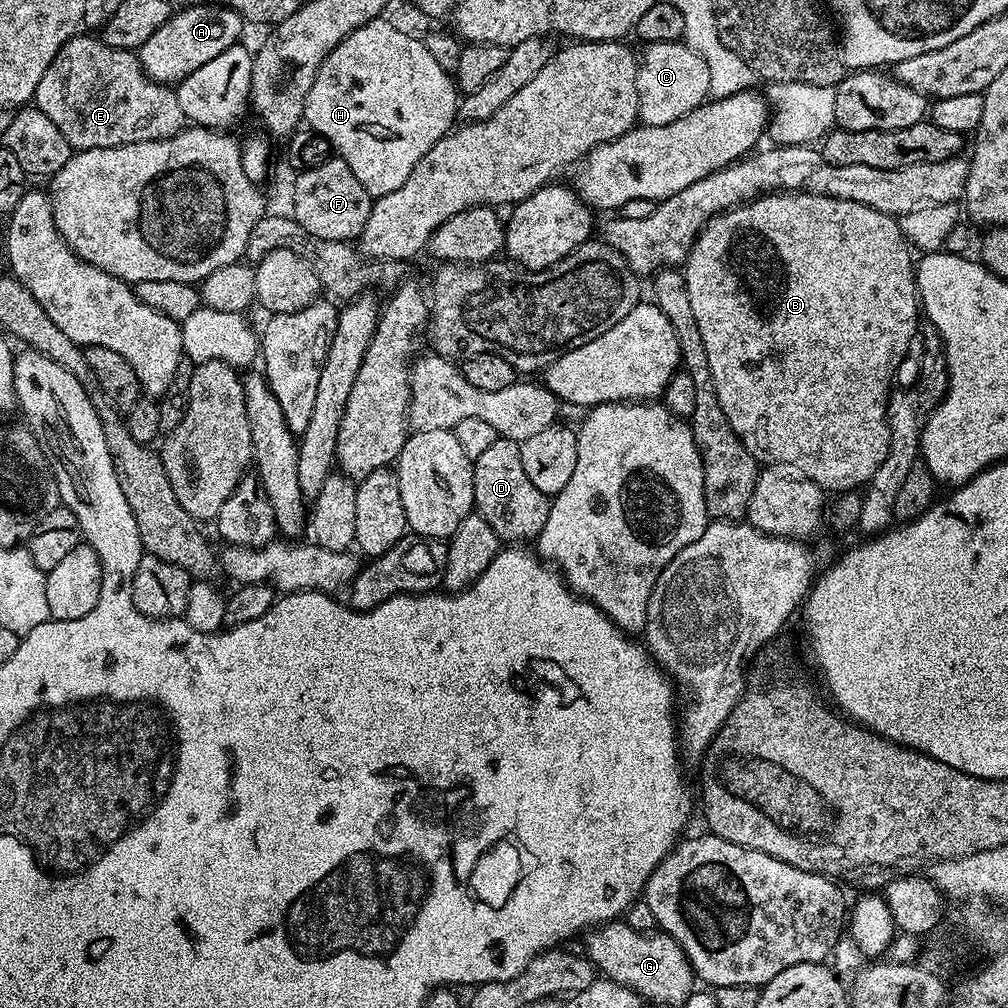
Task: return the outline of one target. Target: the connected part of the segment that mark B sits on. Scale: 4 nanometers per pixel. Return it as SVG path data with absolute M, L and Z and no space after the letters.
M773 192L760 196L738 208L721 212L700 232L682 265L686 290L690 290L690 307L694 310L694 319L698 321L702 342L706 342L706 359L710 361L710 378L714 378L718 406L722 406L726 422L730 422L734 434L738 434L746 450L750 450L757 461L768 466L783 466L805 480L814 481L828 494L848 494L863 489L874 470L882 466L890 450L888 398L894 388L892 379L916 336L920 320L922 324L914 256L912 260L908 251L910 245L904 238L897 217L870 210L870 206L862 206L858 202L815 196L809 192Z

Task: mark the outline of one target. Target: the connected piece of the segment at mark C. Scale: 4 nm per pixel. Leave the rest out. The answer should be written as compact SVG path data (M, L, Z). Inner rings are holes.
M658 42L647 45L638 60L636 85L640 95L641 125L666 126L666 122L674 122L682 118L682 114L690 114L710 96L710 66L706 66L695 48L689 48L683 42L671 44Z

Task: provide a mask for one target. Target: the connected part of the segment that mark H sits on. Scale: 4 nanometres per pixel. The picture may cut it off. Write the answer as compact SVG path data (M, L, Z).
M377 18L366 22L366 26L358 26L358 30L351 32L324 57L310 86L310 94L306 94L303 114L307 127L330 142L333 153L354 170L354 178L362 182L373 198L398 190L398 186L410 178L410 170L418 166L420 159L443 136L453 131L458 120L455 79L438 65L423 39L415 40L410 33L384 19Z

